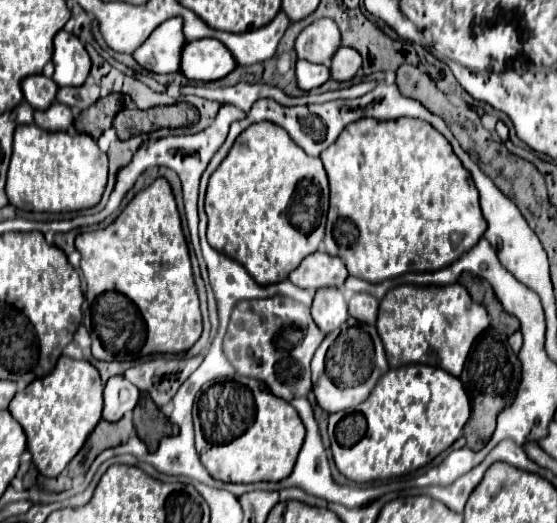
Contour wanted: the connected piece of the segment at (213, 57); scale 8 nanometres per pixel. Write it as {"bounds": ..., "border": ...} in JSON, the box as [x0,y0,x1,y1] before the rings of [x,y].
{"bounds":[181,38,237,82],"border":[[[201,38],[187,42],[181,54],[181,72],[199,82],[221,80],[237,68],[229,48],[215,38]]]}

